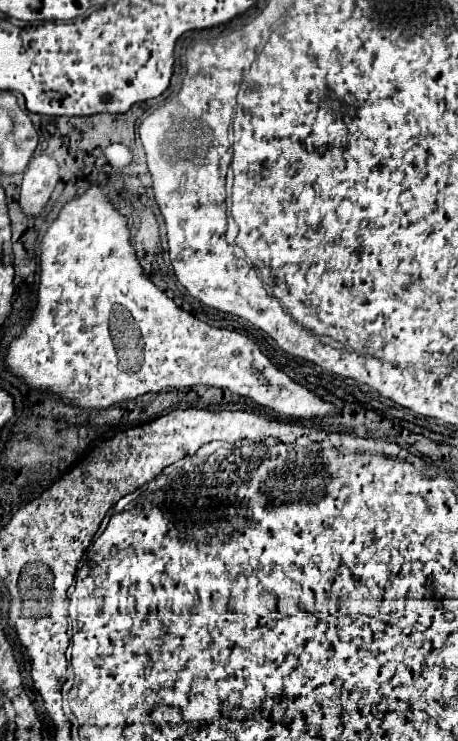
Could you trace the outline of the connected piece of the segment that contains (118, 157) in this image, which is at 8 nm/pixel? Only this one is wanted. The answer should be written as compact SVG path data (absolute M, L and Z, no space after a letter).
M113 143L113 145L105 151L105 155L107 155L109 163L111 163L113 167L117 167L117 169L121 169L121 167L125 167L125 165L131 163L131 151L129 151L125 145L119 145L119 143Z

